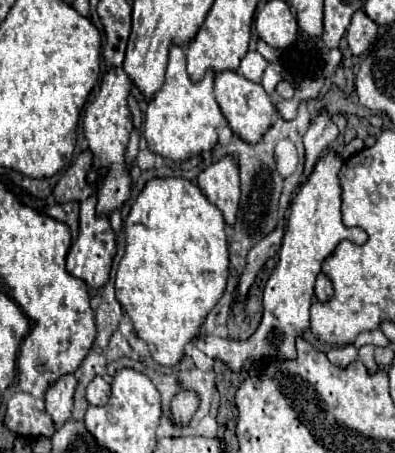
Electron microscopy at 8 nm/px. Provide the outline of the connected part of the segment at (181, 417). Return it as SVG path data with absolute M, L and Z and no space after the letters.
M180 391L174 395L172 403L170 403L170 413L172 413L172 427L174 429L182 429L190 423L190 419L194 417L194 413L198 411L200 405L200 397L196 395L196 391Z

